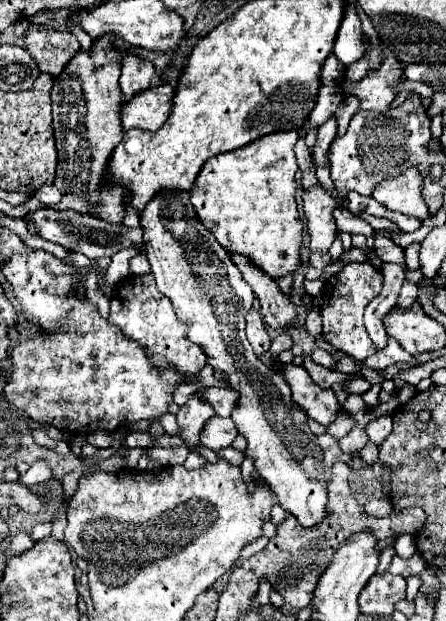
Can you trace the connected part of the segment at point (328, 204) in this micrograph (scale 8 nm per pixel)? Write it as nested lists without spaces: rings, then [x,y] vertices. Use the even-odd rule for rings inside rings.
[[[316,184],[316,186],[304,188],[302,208],[304,208],[304,218],[306,218],[306,226],[308,226],[308,236],[310,236],[310,250],[320,250],[320,252],[328,254],[330,244],[336,240],[336,220],[332,214],[336,210],[336,198],[322,184]]]

